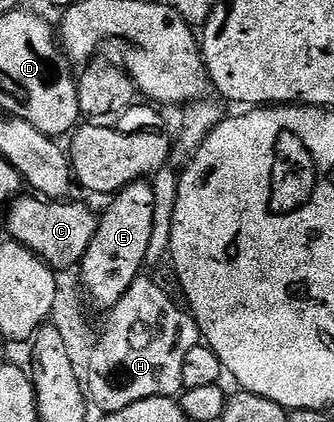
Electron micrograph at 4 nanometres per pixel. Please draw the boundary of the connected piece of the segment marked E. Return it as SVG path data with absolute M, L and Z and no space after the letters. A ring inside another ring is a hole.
M145 179L121 188L111 200L114 201L107 206L106 213L98 216L98 229L80 265L85 295L90 295L91 302L103 310L114 308L143 271L148 242L152 242L152 222L156 218L154 185Z

